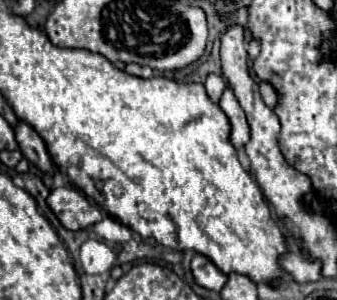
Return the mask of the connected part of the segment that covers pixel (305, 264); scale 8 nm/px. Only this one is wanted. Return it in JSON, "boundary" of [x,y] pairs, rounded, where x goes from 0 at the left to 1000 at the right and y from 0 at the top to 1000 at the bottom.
{"boundary":[[[858,833],[858,847],[834,860],[834,887],[869,920],[875,940],[935,940],[953,927],[953,880],[923,873],[905,847],[869,833]]]}

